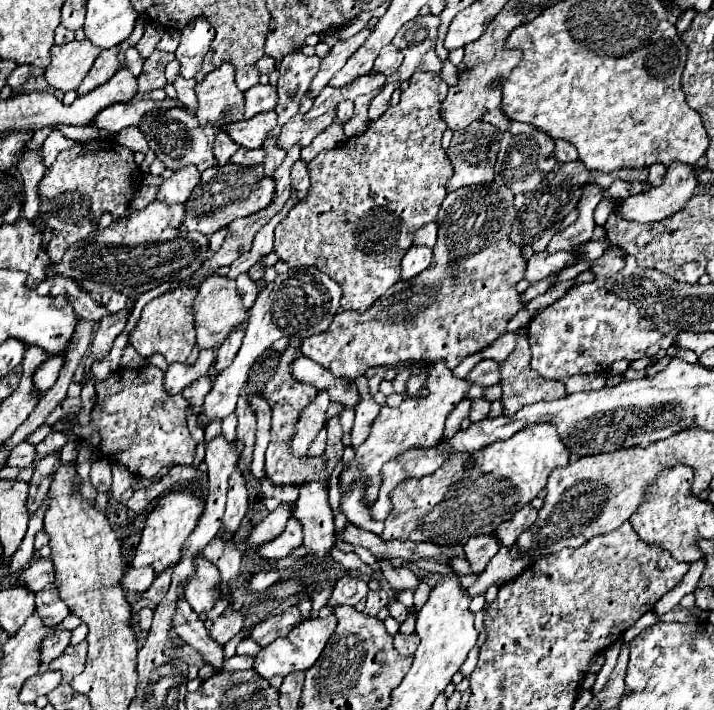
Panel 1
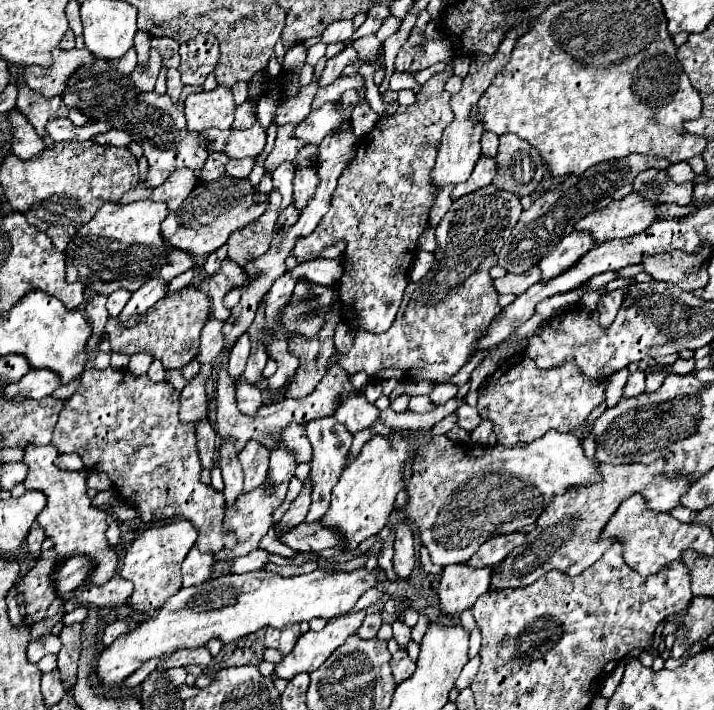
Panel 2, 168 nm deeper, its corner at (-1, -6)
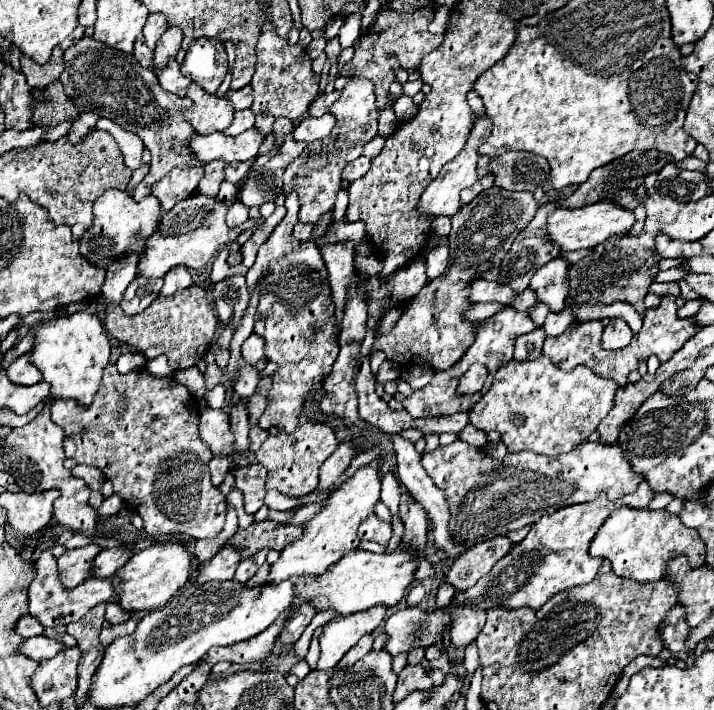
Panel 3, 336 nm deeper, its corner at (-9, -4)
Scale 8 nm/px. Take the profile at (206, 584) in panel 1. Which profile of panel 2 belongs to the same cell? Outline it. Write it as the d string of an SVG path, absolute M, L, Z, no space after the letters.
M197 547L191 549L191 553L187 553L185 561L183 561L183 585L185 587L197 587L203 581L207 581L213 573L213 555L209 553L201 553Z

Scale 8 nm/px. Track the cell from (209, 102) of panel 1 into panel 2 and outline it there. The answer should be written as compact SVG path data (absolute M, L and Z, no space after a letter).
M217 85L213 91L189 93L183 105L189 131L205 131L211 127L229 129L233 123L235 103L229 87Z

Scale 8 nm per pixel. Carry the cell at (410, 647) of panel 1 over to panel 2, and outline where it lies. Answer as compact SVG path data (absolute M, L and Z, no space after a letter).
M399 649L397 653L393 653L393 659L391 659L391 671L395 675L395 679L401 683L405 681L415 669L415 661L407 655L405 649Z

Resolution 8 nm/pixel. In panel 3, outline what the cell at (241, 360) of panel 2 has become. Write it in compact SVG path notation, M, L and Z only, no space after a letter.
M253 333L241 347L241 355L245 361L249 361L253 367L257 367L257 371L263 371L265 365L267 365L267 359L265 359L265 341Z

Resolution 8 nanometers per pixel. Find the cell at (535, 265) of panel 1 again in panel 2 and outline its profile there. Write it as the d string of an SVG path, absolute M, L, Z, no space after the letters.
M533 265L531 269L527 269L521 275L505 275L501 279L495 279L495 289L499 293L515 293L515 295L521 295L525 289L529 289L539 279L541 279L541 269L539 269L539 265Z

